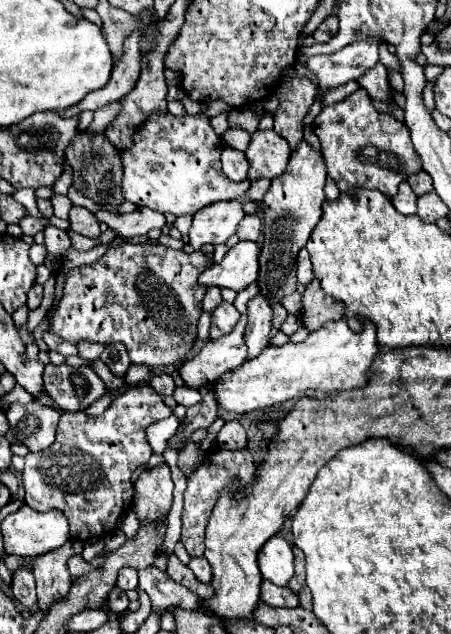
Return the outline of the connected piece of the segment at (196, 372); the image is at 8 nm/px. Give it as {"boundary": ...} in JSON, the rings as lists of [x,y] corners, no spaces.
{"boundary":[[[246,316],[240,318],[236,328],[218,340],[208,340],[204,348],[190,360],[186,360],[178,372],[186,386],[190,388],[206,388],[220,380],[226,372],[236,370],[240,364],[246,362],[246,344],[244,344],[244,326]]]}

